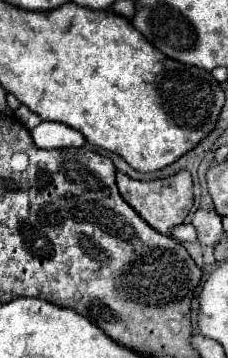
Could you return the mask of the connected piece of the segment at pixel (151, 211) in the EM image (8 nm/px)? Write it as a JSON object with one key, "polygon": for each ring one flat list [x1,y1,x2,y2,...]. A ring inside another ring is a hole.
{"polygon":[[180,170,168,178,158,178,158,180,148,180,148,182,132,180,126,174,116,172,116,184,122,198,160,234,170,234,176,224,182,224,194,202,192,178,188,170]]}

